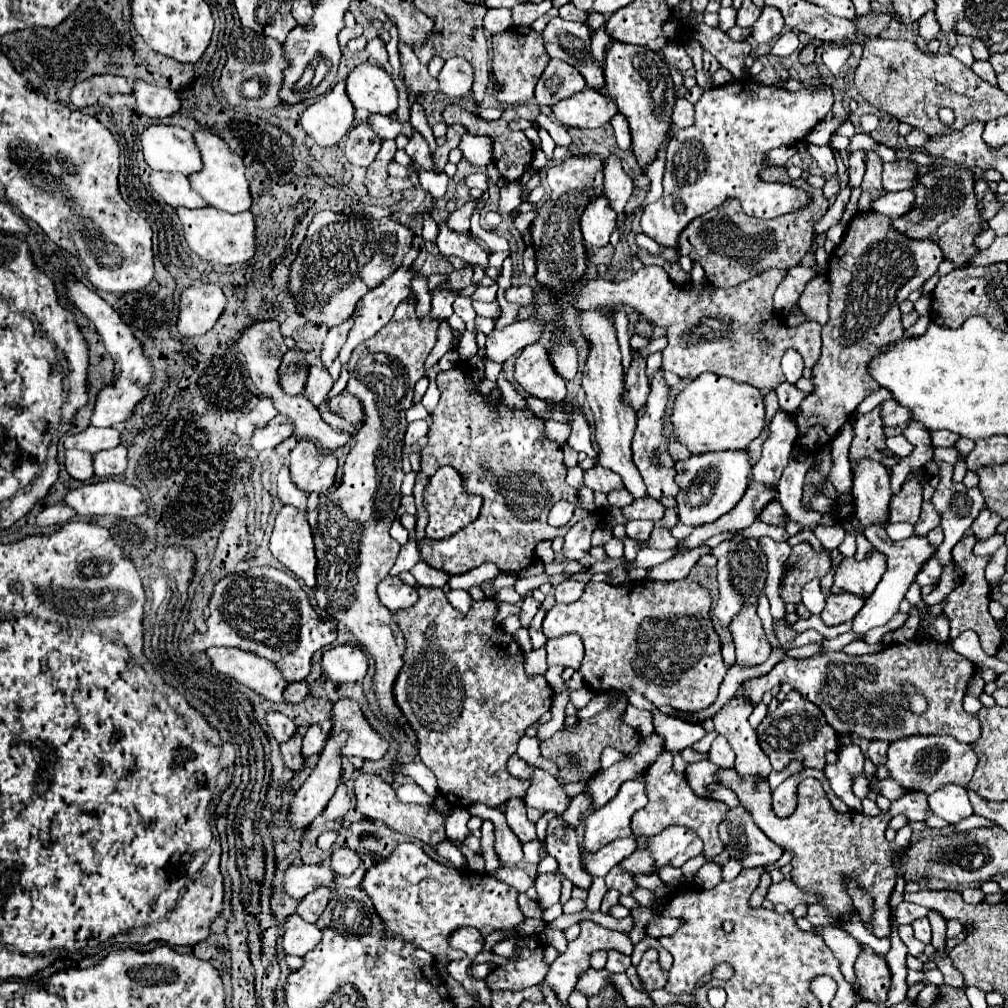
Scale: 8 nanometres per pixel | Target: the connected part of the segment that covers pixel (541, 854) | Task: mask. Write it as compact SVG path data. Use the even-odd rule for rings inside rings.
M538 838L530 844L524 844L524 858L529 863L539 864L546 856L548 856L546 845L544 842L541 844Z

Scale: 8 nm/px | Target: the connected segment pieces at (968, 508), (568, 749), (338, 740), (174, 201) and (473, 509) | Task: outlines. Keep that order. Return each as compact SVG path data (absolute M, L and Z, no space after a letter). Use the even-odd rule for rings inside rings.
M934 460L938 466L940 484L934 490L932 504L938 512L942 512L942 530L944 530L944 542L938 546L936 558L942 566L952 562L952 548L958 544L958 540L964 536L964 532L972 526L976 516L980 514L984 506L984 498L980 494L980 488L966 488L964 484L952 482L950 474L946 474L944 462Z
M614 706L604 708L602 712L598 712L596 716L588 718L588 720L580 720L576 730L560 730L556 732L552 738L540 742L540 752L544 758L550 758L558 764L560 768L560 782L568 784L568 782L578 782L578 780L588 780L590 776L594 776L594 772L600 770L600 754L606 746L612 746L616 750L620 750L622 754L628 754L640 740L640 734L624 724L622 720L622 712L618 712ZM572 760L576 760L580 766L574 768Z
M338 732L336 736L328 738L314 774L296 792L288 814L290 824L294 828L310 826L312 820L318 814L322 814L322 810L334 796L334 790L340 784L340 776L342 776L344 740L348 740L348 732Z
M152 172L150 174L152 190L172 208L204 208L206 200L192 190L188 184L188 178L182 174L170 174L170 172Z
M444 466L444 468L440 468L440 470L430 478L430 482L428 482L426 490L424 490L424 504L426 504L428 516L430 516L426 534L432 536L434 540L440 540L440 538L448 538L448 536L456 534L456 532L462 530L466 524L470 524L472 520L476 520L478 514L480 514L480 508L482 508L482 498L464 492L460 474L458 474L454 468Z

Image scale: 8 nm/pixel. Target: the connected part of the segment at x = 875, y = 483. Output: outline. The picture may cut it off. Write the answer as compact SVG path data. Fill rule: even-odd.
M860 458L854 462L854 504L860 526L880 524L886 528L890 502L890 476L882 462Z

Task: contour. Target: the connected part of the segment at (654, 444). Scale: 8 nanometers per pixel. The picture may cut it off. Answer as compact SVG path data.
M656 370L654 378L650 380L650 394L646 402L646 412L638 418L638 426L632 438L632 452L634 452L634 462L648 486L648 494L652 498L660 496L676 496L678 494L678 484L674 482L674 464L676 460L668 452L668 436L664 434L664 424L662 418L666 414L666 404L668 404L668 392L670 386L664 382L664 372Z

